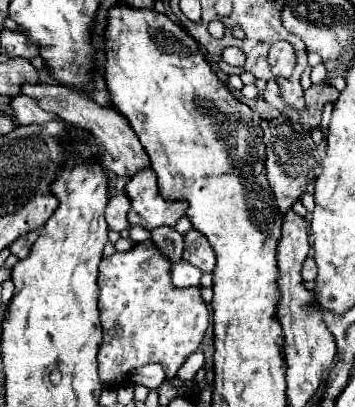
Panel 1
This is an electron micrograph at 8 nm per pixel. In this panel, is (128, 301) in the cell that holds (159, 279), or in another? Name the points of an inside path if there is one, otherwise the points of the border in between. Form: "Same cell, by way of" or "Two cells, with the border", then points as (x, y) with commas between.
Same cell, by way of (148, 299)

